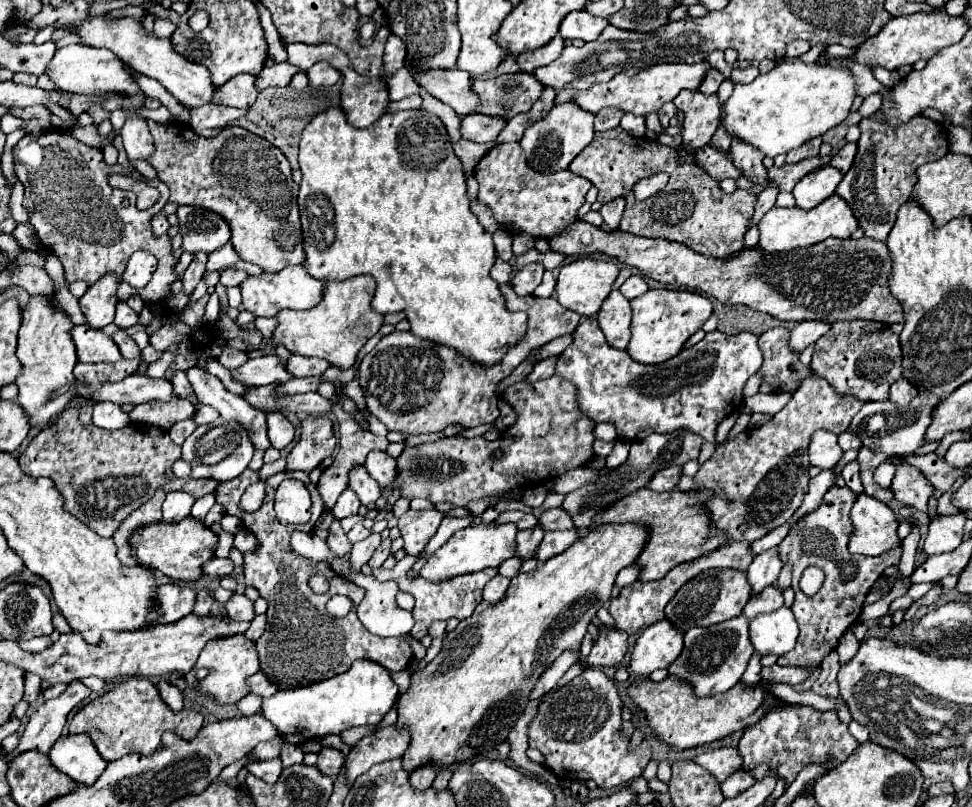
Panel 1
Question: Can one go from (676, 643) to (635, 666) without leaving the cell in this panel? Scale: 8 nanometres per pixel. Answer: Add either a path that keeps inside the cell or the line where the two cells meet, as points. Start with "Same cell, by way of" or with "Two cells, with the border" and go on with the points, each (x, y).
Same cell, by way of (675, 646), (669, 650)

